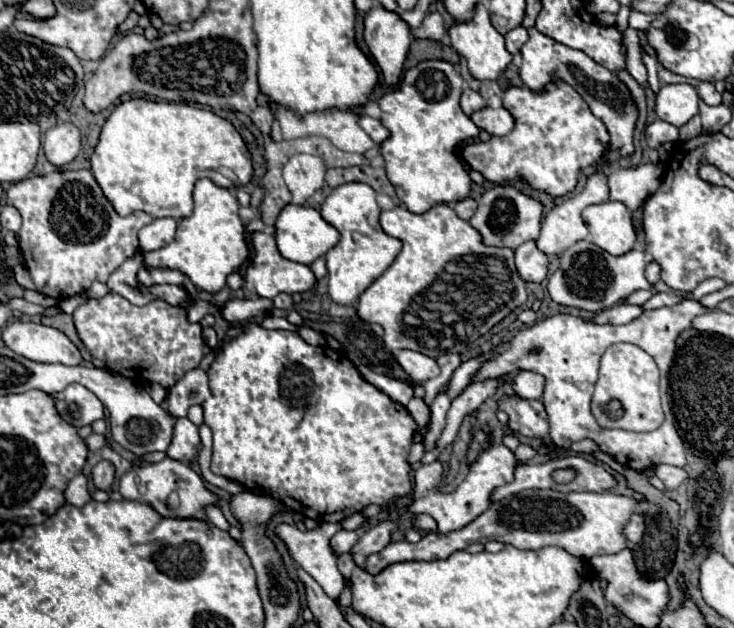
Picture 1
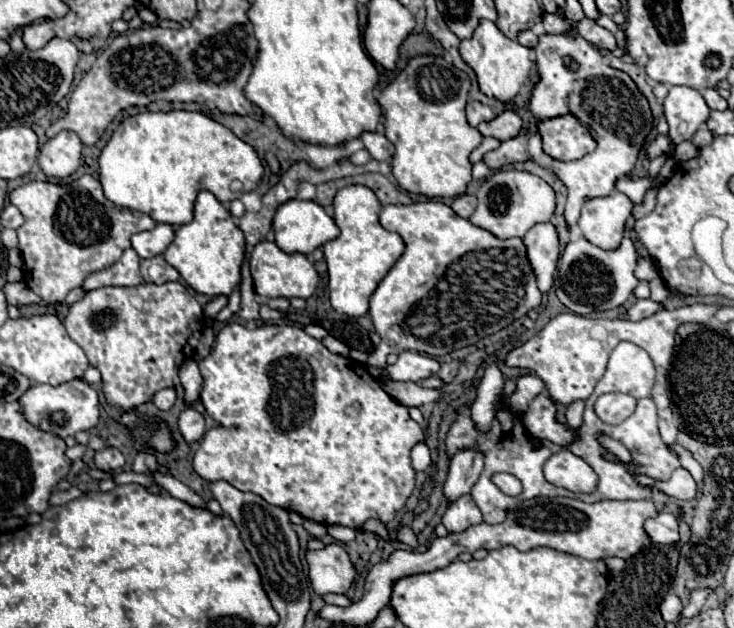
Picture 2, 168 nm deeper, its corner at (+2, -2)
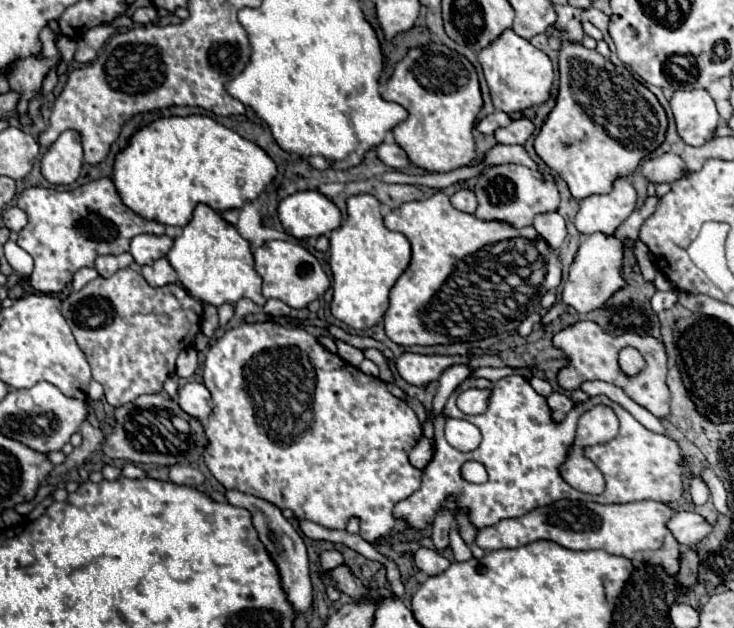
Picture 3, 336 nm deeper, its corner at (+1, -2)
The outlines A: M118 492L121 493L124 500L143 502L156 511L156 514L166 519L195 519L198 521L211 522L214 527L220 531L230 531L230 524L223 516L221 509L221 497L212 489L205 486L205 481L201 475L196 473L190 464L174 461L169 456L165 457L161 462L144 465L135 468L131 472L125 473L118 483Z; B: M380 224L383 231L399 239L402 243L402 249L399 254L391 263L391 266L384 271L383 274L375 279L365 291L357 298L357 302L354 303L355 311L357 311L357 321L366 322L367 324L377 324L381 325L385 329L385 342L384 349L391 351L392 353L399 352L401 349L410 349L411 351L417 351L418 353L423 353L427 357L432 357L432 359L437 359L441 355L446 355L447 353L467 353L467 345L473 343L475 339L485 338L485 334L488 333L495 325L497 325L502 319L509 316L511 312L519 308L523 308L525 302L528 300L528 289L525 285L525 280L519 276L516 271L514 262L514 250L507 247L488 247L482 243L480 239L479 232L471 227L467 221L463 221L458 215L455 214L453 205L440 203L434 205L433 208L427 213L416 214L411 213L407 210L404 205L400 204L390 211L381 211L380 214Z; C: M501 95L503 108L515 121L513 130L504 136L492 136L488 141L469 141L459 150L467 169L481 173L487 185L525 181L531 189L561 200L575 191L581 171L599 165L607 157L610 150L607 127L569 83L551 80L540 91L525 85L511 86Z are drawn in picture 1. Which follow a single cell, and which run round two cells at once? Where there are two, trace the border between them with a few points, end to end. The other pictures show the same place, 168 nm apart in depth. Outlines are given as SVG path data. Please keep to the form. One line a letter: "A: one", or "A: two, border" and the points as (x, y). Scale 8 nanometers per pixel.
A: two, border (220, 508), (210, 505), (205, 510), (208, 521)
B: one
C: one

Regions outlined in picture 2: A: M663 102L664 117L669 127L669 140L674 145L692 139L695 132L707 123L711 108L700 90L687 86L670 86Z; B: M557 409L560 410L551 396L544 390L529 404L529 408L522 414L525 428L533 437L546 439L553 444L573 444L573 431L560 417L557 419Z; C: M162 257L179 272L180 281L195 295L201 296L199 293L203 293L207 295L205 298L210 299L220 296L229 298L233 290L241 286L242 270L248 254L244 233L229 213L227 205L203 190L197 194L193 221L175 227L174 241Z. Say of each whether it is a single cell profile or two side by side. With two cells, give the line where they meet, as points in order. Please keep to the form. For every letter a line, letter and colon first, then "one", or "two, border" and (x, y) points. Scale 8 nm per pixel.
A: one
B: one
C: one

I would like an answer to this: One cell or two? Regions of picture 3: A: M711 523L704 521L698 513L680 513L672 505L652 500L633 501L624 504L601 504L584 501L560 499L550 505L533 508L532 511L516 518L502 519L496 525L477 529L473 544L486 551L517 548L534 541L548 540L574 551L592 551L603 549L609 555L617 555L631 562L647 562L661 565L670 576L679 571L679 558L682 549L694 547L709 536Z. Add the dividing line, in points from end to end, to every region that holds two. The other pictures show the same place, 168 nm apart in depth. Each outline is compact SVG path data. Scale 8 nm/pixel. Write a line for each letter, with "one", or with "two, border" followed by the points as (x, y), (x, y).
A: two, border (676, 510), (666, 521), (665, 526), (682, 548)

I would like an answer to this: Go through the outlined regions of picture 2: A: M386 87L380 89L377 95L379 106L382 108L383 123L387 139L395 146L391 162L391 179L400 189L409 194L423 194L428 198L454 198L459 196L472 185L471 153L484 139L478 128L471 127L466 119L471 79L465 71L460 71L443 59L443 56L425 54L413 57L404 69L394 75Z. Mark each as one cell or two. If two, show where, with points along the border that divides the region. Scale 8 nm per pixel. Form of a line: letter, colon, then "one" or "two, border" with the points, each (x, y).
A: one

